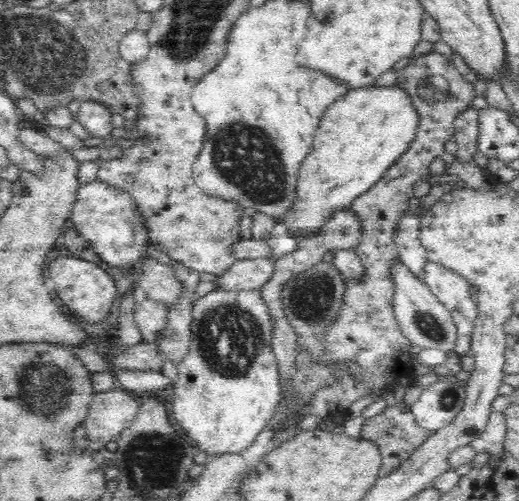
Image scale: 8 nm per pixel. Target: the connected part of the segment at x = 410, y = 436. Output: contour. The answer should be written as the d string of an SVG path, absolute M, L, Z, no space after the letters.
M403 400L392 407L385 408L380 414L364 419L359 439L371 441L377 445L381 453L381 467L378 478L385 478L393 473L399 465L411 456L434 432L419 427L415 415L410 411L410 406Z

